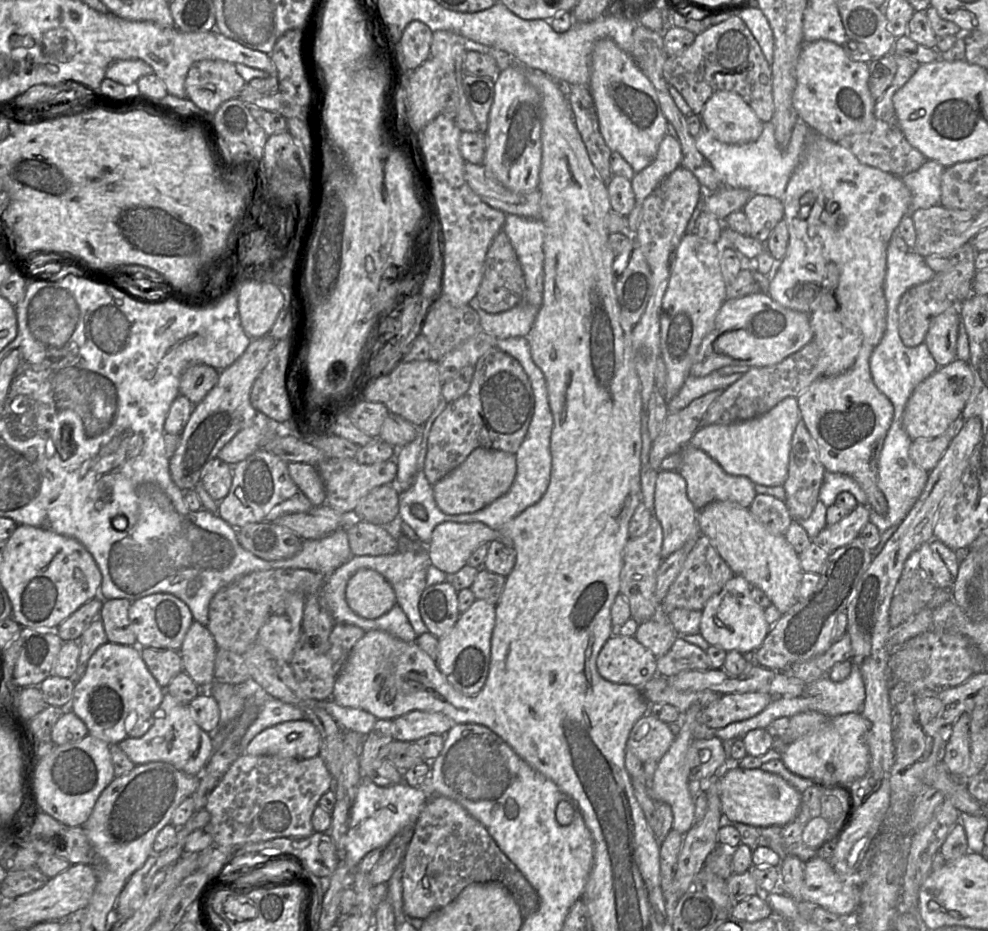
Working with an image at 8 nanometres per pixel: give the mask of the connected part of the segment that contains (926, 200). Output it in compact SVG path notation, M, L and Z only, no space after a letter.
M926 160L918 170L901 177L911 192L908 215L940 204L941 176L945 168L938 162Z

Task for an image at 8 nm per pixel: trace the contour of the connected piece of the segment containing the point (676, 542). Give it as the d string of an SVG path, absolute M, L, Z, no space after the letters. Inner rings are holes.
M661 471L657 473L653 516L660 522L663 533L661 548L662 559L677 551L698 531L697 513L687 496L686 482L678 471Z

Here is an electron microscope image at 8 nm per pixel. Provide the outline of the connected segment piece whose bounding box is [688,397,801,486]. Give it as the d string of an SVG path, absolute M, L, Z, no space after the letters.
M786 397L756 418L701 426L688 444L707 453L730 475L746 476L754 484L783 486L788 474L792 435L800 419L797 398Z

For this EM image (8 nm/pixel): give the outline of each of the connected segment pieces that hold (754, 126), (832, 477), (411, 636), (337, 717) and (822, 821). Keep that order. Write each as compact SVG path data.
M717 91L699 114L702 124L721 142L746 144L756 141L763 122L737 93Z
M825 470L818 494L819 500L829 507L835 503L837 495L843 491L852 493L858 504L867 504L865 492L852 477Z
M396 604L390 611L377 619L354 621L354 625L365 633L372 630L386 631L404 642L414 642L417 635L402 608Z
M331 699L324 701L322 706L342 730L351 730L366 736L377 721L374 715L365 710L339 706Z
M781 759L764 763L760 769L781 776L802 794L800 810L795 819L785 826L759 827L734 822L732 825L739 831L741 843L746 844L753 851L758 847L773 849L781 857L781 861L787 855L793 855L804 863L808 862L817 856L823 844L839 837L841 830L847 824L850 813L847 788L840 782L831 784L831 786L816 784L811 779L789 771Z

